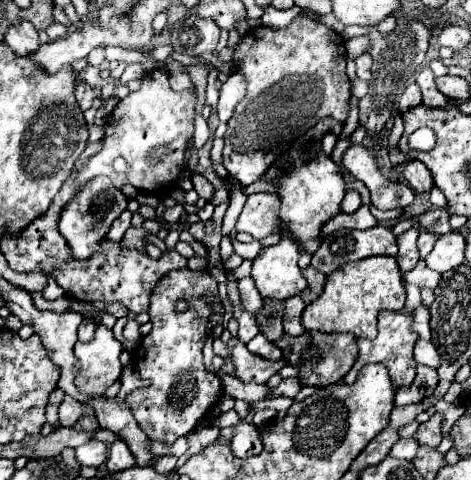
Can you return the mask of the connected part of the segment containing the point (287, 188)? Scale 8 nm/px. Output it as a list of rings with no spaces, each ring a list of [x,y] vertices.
[[[319,152],[309,164],[295,168],[291,174],[285,174],[279,180],[279,196],[281,196],[281,220],[291,236],[301,242],[303,250],[313,254],[321,242],[321,228],[327,220],[341,214],[341,202],[345,198],[345,182],[339,172],[339,166]]]

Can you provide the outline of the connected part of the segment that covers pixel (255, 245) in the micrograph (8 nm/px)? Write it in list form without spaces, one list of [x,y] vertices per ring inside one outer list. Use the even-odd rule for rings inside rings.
[[[232,240],[234,251],[239,254],[243,259],[253,260],[262,249],[262,245],[258,240],[251,243],[240,243],[238,240]]]

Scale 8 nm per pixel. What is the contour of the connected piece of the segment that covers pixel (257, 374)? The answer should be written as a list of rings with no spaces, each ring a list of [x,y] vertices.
[[[237,340],[237,344],[233,346],[231,356],[233,356],[235,370],[237,370],[237,378],[243,382],[267,384],[267,380],[285,366],[283,358],[273,362],[273,360],[265,360],[265,358],[257,356],[257,354],[251,354],[247,350],[247,346],[241,344],[241,340]]]

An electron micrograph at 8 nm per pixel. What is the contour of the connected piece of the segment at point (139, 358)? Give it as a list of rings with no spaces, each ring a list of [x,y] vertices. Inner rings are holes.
[[[183,268],[177,272],[167,272],[153,288],[151,306],[147,310],[153,328],[133,350],[133,364],[139,372],[139,378],[147,378],[153,384],[149,388],[131,392],[125,400],[147,438],[171,444],[177,438],[187,436],[195,424],[221,400],[221,380],[215,372],[205,370],[201,354],[209,334],[209,318],[217,306],[221,308],[219,288],[209,270],[199,272]],[[181,298],[189,302],[189,308],[183,314],[177,314],[175,304]]]

